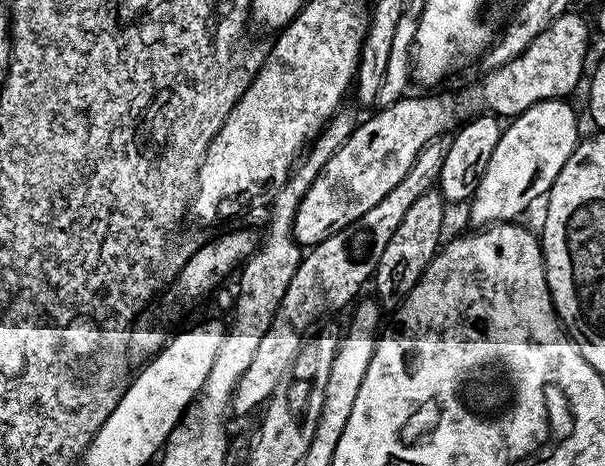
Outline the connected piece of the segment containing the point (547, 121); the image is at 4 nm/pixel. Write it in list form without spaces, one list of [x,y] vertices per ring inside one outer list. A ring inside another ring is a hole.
[[[566,99],[537,102],[537,106],[529,106],[529,110],[514,117],[504,127],[497,146],[493,146],[493,158],[489,158],[489,166],[485,166],[485,174],[481,178],[474,196],[469,201],[471,220],[475,226],[490,226],[518,221],[519,215],[538,196],[539,199],[546,197],[547,191],[550,190],[557,178],[557,174],[561,174],[561,166],[565,166],[565,162],[569,162],[569,154],[573,154],[573,150],[579,145],[581,139],[579,120],[567,103]]]

